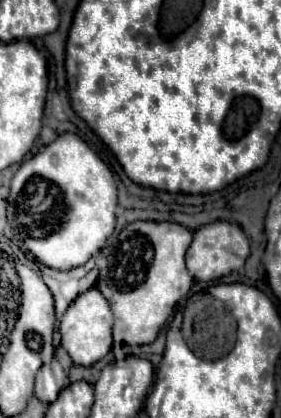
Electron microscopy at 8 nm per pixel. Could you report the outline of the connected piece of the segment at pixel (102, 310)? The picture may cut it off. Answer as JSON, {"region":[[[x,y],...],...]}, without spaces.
{"region":[[[89,289],[85,293],[81,293],[71,307],[65,311],[65,315],[61,317],[61,345],[63,349],[69,353],[69,357],[73,359],[75,365],[83,365],[89,367],[93,363],[97,363],[99,359],[103,359],[109,349],[111,349],[111,327],[113,327],[113,313],[111,307],[107,305],[107,299],[99,293],[99,289]]]}

